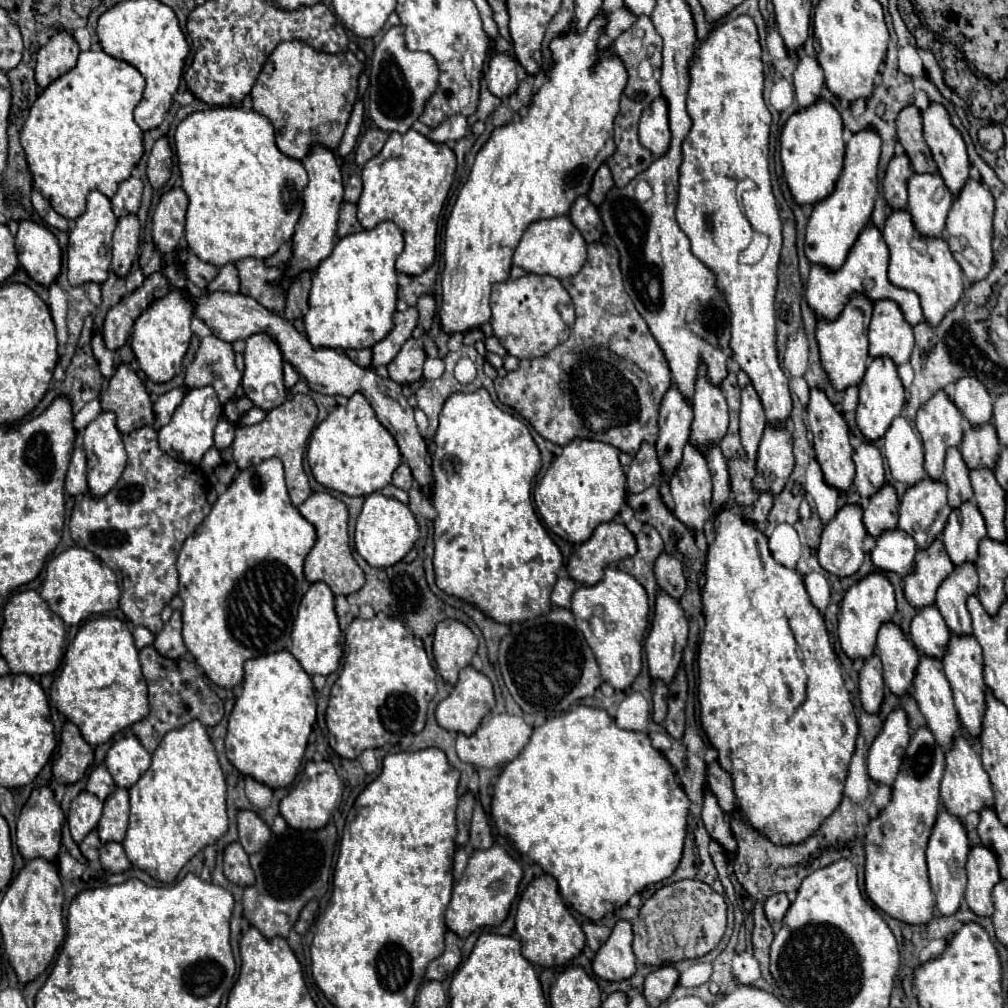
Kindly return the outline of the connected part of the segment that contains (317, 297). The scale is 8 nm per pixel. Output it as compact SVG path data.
M392 221L342 237L336 243L334 251L312 275L310 311L304 317L304 325L314 349L366 349L374 347L392 331L398 293L394 263L402 249L402 233Z

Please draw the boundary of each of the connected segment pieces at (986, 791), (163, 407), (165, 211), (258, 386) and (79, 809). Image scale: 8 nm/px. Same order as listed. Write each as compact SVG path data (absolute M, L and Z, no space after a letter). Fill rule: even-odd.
M954 737L950 751L946 753L946 769L940 783L940 797L946 807L956 817L966 817L970 811L980 811L986 805L994 805L994 793L990 787L990 779L982 767L980 755L972 749L972 745L964 737Z
M178 387L178 389L172 389L172 391L164 393L162 397L158 397L158 401L154 403L154 413L156 413L156 423L154 423L154 427L156 427L156 429L164 427L164 425L172 419L174 411L178 409L178 405L180 405L182 399L186 397L186 393L188 393L186 387Z
M172 189L162 195L154 215L152 215L152 239L156 249L166 255L178 247L184 235L188 197L182 189Z
M254 333L254 335L250 335L246 339L244 361L246 361L246 369L244 369L242 385L244 385L246 397L250 397L256 407L262 407L266 411L282 405L288 399L288 393L286 393L284 381L282 381L284 357L282 357L282 351L280 351L278 343L268 333Z
M82 791L70 803L70 811L68 811L68 825L72 839L80 843L98 825L100 815L102 815L102 801L98 801L98 797L94 797L92 793Z

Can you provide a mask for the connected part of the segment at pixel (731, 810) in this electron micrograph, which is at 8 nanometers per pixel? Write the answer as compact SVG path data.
M716 761L708 767L708 787L716 795L718 805L722 807L722 811L726 815L734 817L736 815L736 793L734 793L732 777Z

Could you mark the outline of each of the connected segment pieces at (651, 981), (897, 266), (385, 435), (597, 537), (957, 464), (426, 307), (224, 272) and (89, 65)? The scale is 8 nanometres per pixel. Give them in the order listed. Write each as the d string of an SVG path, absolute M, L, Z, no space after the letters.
M664 965L646 977L642 995L650 1007L658 1007L662 1001L670 997L676 983L678 983L678 971L672 965Z
M894 209L884 225L884 241L890 249L890 265L888 279L902 289L916 291L922 303L924 319L930 325L938 325L942 317L958 303L964 291L964 273L960 265L954 261L946 239L942 237L926 237L916 231L908 209Z
M356 393L346 405L336 407L312 433L308 443L308 465L314 479L338 493L366 497L392 481L392 473L402 463L394 437L378 423L368 399Z
M608 521L608 523L600 523L592 537L582 543L576 551L576 555L570 557L568 561L568 575L574 577L574 581L580 581L582 585L596 585L602 579L604 567L610 561L622 561L626 557L632 557L636 553L636 539L634 535L628 531L628 527L624 523L616 523L616 521Z
M948 447L948 451L946 451L944 481L948 485L948 503L950 503L950 507L958 507L962 501L972 499L968 467L966 467L958 447Z
M422 295L418 299L418 313L420 313L420 325L424 329L430 329L432 321L434 321L434 313L436 313L436 301L432 295Z
M226 263L224 267L220 267L220 273L214 277L214 281L210 281L206 291L238 293L240 291L240 277L238 277L236 265L234 263Z
M84 51L78 57L78 65L52 81L32 103L20 131L20 143L26 153L34 187L46 201L52 203L52 209L58 215L66 219L78 219L84 213L86 197L90 191L98 189L106 197L112 197L118 185L126 177L130 177L134 165L144 153L142 131L132 117L134 107L142 99L142 93L144 77L136 67L126 61L114 59L104 51Z

